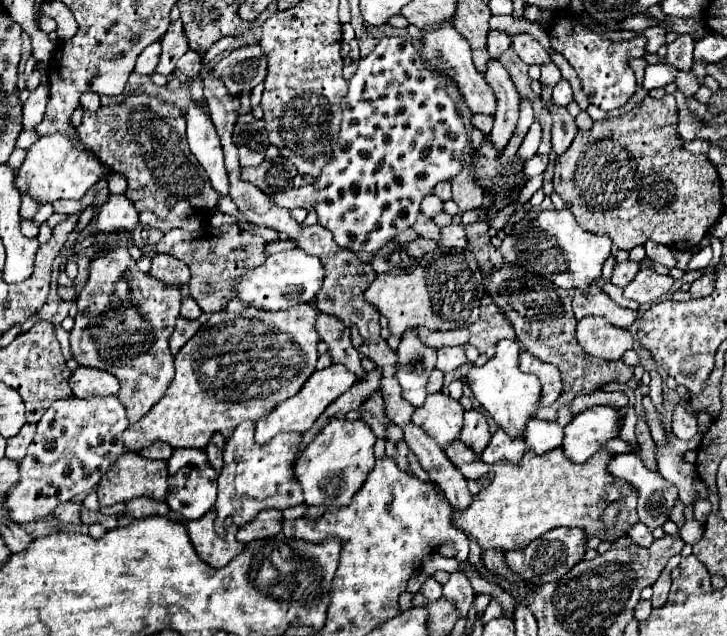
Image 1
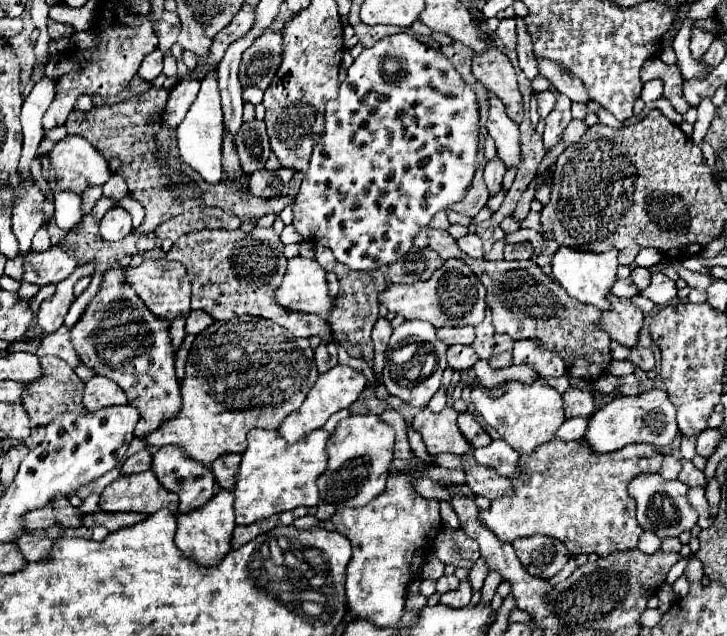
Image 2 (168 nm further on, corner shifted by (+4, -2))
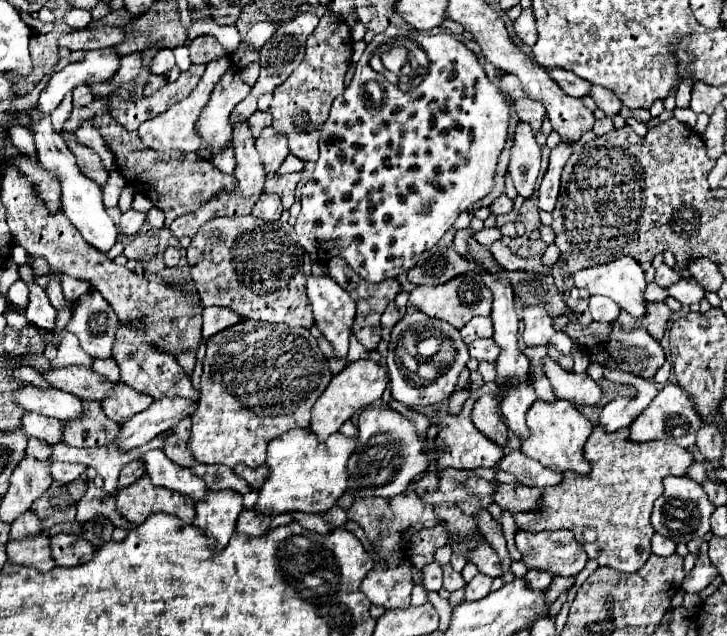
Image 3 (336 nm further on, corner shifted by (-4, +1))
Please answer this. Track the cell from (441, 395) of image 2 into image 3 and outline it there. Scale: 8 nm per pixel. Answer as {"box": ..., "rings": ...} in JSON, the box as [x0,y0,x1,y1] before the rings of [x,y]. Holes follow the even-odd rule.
{"box":[448,378,468,414],"rings":[[[460,378],[460,382],[458,382],[458,386],[456,386],[456,392],[450,396],[450,400],[448,400],[448,408],[450,408],[450,412],[452,414],[458,414],[460,410],[462,410],[462,406],[464,406],[464,402],[468,400],[468,390],[464,390],[462,386],[464,386],[464,382],[468,382],[468,378]]]}

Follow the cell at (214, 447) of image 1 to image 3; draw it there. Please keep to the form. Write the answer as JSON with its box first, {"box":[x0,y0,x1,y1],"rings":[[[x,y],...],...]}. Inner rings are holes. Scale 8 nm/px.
{"box":[234,466,268,490],"rings":[[[236,466],[234,468],[234,472],[236,474],[240,474],[254,490],[260,490],[262,486],[264,486],[264,480],[268,478],[268,472],[266,472],[266,466],[260,466],[260,468],[256,468],[256,470],[252,470],[252,468],[248,468],[248,466]]]}

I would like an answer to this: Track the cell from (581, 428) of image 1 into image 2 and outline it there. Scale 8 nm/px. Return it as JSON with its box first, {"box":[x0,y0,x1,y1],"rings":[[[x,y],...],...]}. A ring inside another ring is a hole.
{"box":[582,391,678,453],"rings":[[[646,391],[638,397],[616,397],[610,403],[606,403],[602,409],[592,413],[588,419],[586,433],[582,441],[594,451],[594,453],[610,453],[616,449],[622,449],[630,443],[650,443],[650,445],[670,445],[672,439],[678,433],[676,425],[676,407],[668,399],[666,391]]]}

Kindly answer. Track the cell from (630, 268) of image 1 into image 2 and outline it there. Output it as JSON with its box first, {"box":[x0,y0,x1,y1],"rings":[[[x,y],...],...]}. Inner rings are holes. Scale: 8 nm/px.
{"box":[628,267,650,291],"rings":[[[634,267],[634,269],[630,271],[630,277],[628,277],[628,279],[642,291],[642,289],[648,287],[648,283],[650,283],[650,271],[644,269],[644,267]]]}

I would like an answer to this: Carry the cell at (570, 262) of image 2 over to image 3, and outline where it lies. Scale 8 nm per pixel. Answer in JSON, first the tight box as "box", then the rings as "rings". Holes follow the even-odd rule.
{"box":[574,256,648,318],"rings":[[[630,256],[618,258],[618,260],[610,262],[610,264],[602,264],[602,266],[594,266],[594,268],[586,268],[586,270],[576,272],[574,284],[576,284],[576,288],[586,290],[588,294],[602,294],[602,296],[612,298],[614,302],[620,304],[622,310],[626,310],[634,318],[640,318],[646,312],[644,290],[646,290],[648,282],[644,278],[644,270],[640,268],[640,264],[634,258],[630,258]]]}

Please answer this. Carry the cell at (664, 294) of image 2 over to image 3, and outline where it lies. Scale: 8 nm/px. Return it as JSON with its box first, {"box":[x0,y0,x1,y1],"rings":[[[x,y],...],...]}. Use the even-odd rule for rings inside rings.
{"box":[668,278,706,306],"rings":[[[692,278],[680,280],[678,284],[670,286],[668,292],[670,292],[672,298],[676,298],[678,302],[682,302],[682,304],[686,304],[686,306],[690,306],[690,304],[694,304],[694,302],[700,302],[700,300],[704,298],[704,294],[706,294],[706,290],[704,290],[696,280],[692,280]]]}

